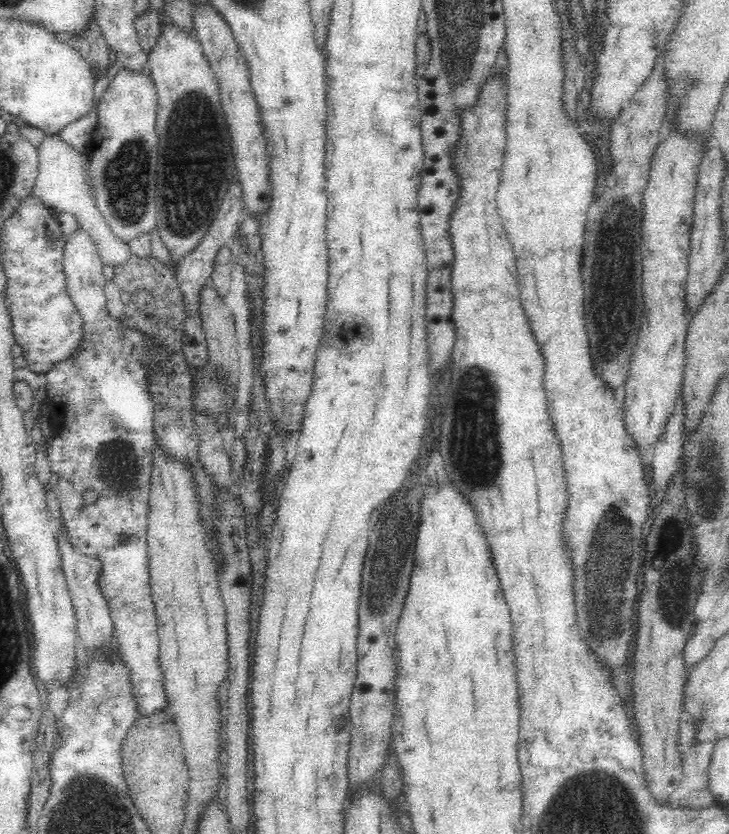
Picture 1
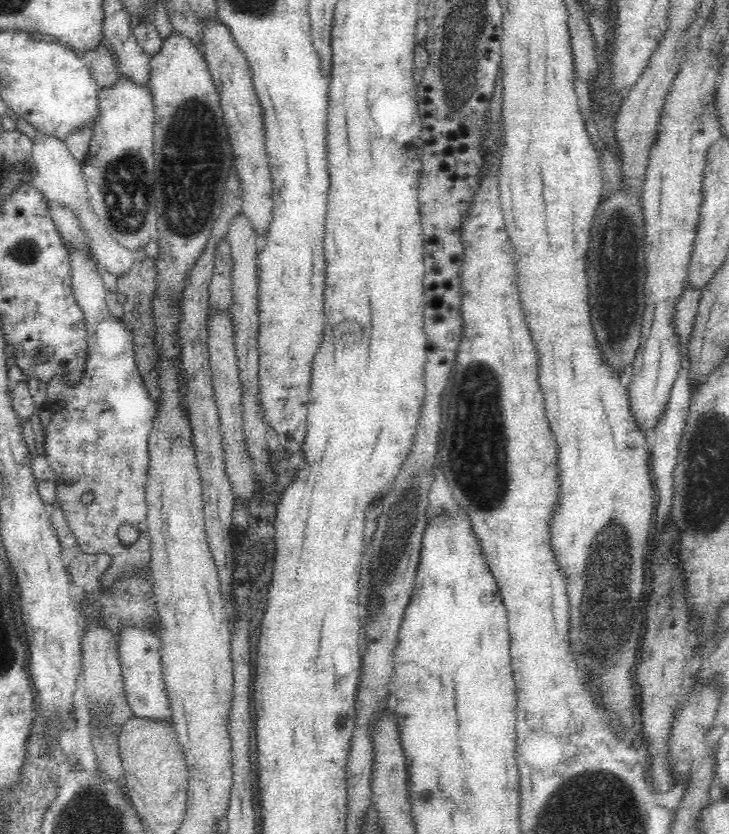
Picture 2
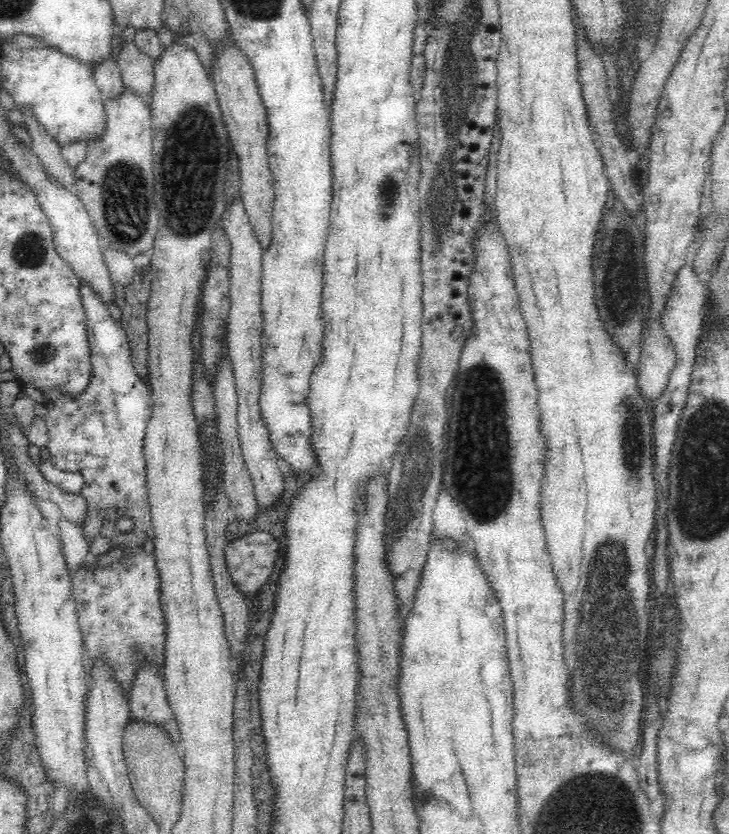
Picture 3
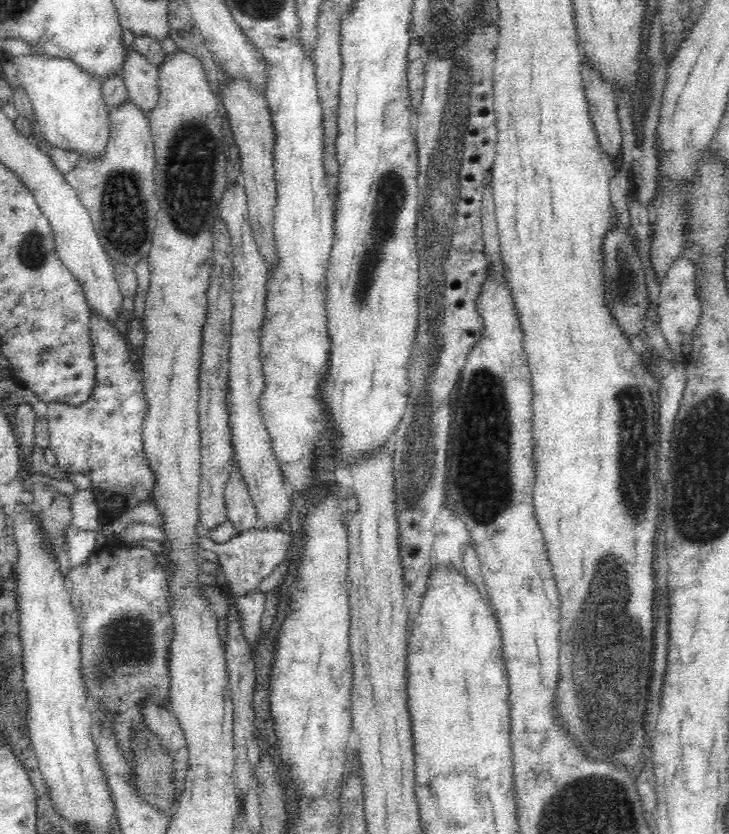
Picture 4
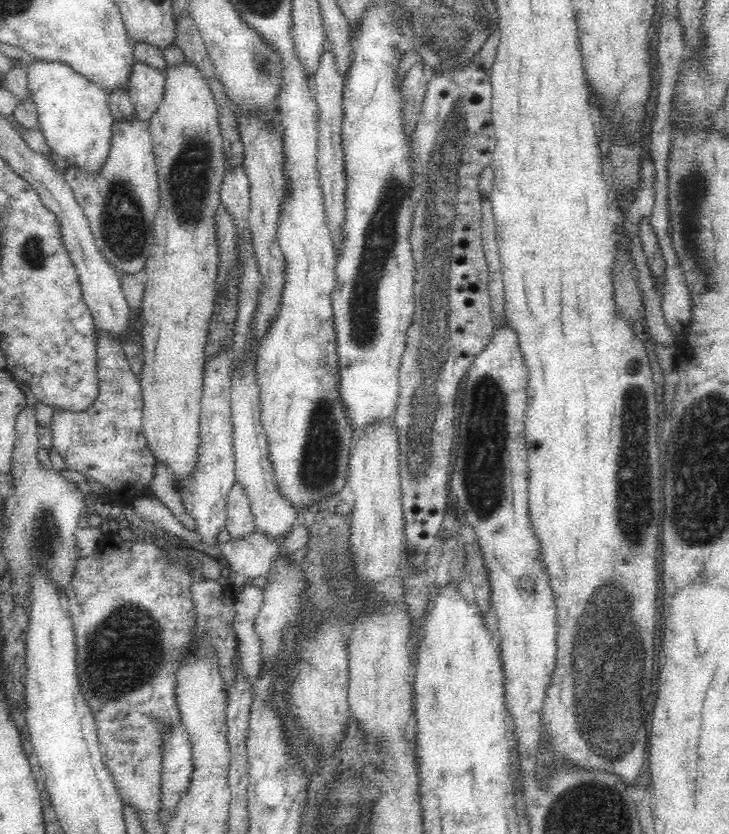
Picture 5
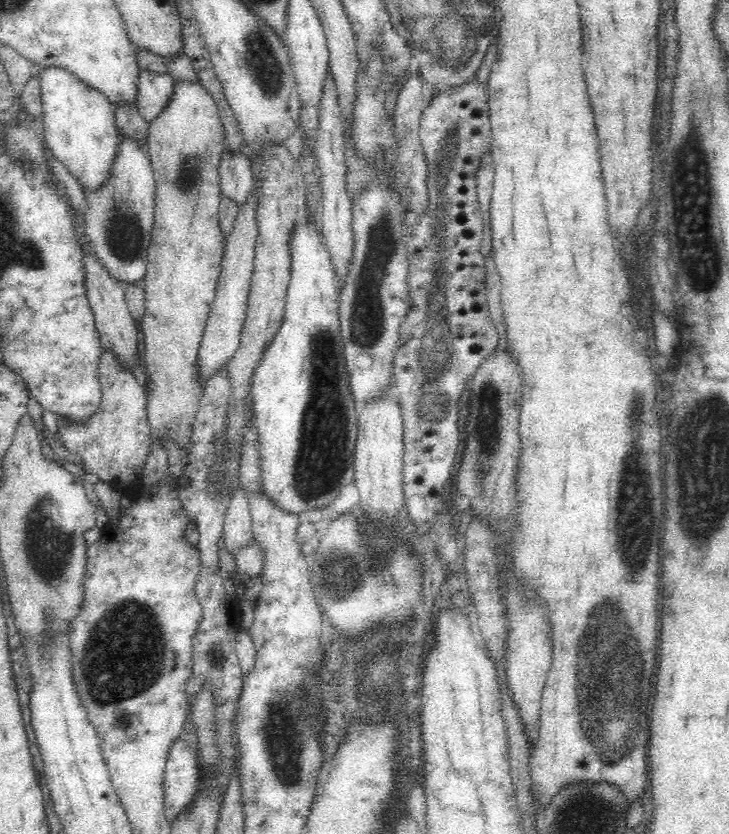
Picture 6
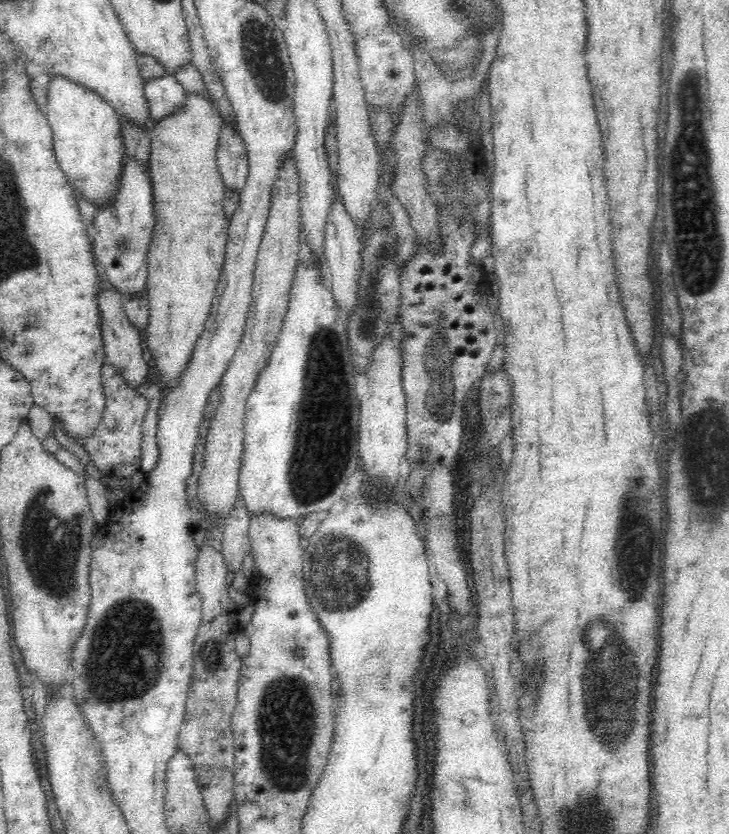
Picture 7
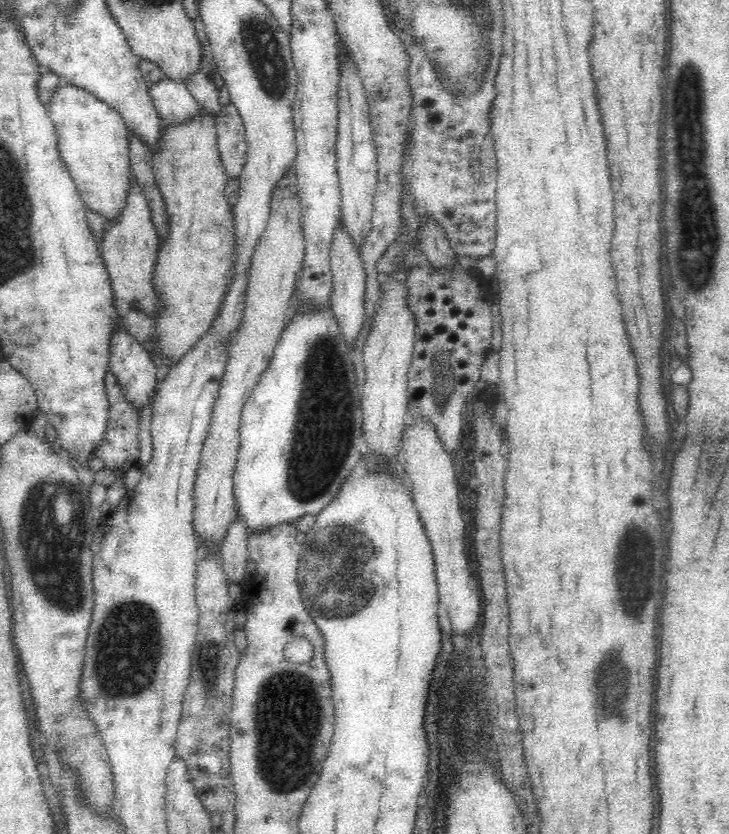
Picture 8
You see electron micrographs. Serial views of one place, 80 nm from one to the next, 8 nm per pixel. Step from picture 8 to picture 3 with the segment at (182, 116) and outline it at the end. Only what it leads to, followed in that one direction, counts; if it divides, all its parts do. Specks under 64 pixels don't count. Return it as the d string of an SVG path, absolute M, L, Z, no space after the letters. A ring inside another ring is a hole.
M133 41L125 45L120 43L120 46L122 49L115 63L121 70L125 88L149 106L154 96L154 60L140 51Z

